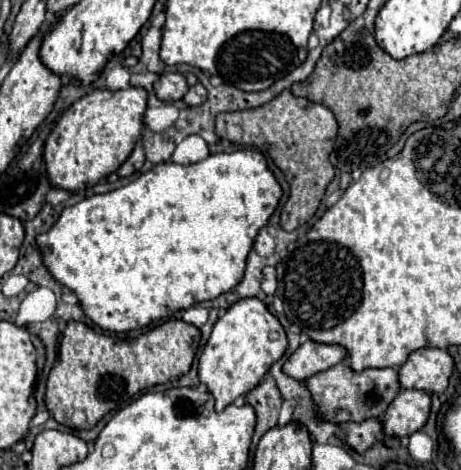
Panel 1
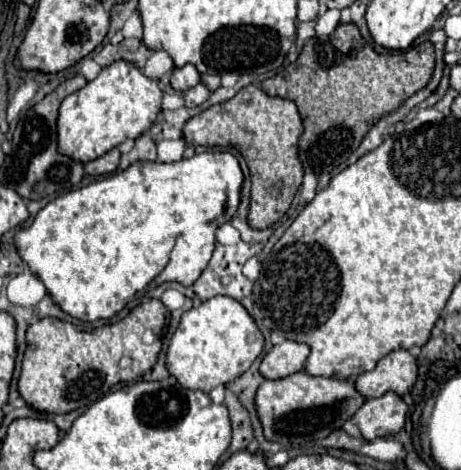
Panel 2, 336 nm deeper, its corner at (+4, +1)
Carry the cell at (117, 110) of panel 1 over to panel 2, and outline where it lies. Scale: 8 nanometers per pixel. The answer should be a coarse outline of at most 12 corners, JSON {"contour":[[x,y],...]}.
{"contour":[[113,62],[61,102],[59,152],[89,162],[137,138],[163,90]]}

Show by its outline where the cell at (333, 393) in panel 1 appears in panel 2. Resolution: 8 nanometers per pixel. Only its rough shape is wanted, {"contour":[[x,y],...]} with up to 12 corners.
{"contour":[[305,370],[265,380],[265,440],[329,436],[361,408],[349,380]]}

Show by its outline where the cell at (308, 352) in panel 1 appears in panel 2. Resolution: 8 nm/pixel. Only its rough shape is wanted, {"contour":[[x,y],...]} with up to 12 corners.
{"contour":[[275,344],[261,360],[267,380],[303,370],[309,346]]}

